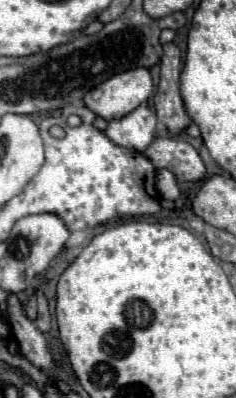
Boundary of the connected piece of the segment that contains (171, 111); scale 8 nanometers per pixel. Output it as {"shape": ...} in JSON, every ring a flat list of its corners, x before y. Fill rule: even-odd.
{"shape":[[163,44,161,78,153,102,157,118,169,128,171,134,179,134,191,122,179,92,179,74,181,74,181,50,175,44]]}

